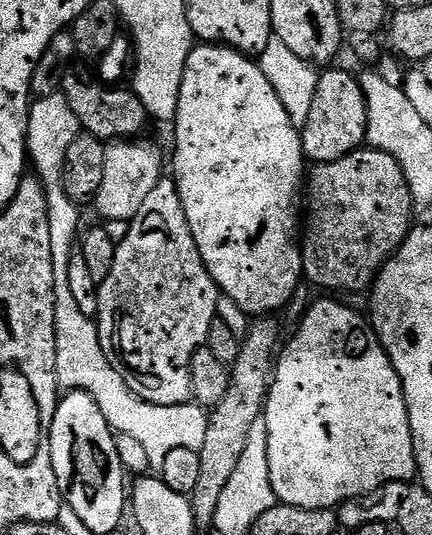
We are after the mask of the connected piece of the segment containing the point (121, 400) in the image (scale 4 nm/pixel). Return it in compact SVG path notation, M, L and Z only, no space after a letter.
M56 94L54 96L40 96L30 105L27 113L27 154L30 167L34 175L39 177L45 186L45 194L49 202L49 242L53 242L53 270L55 271L55 333L57 334L57 378L59 387L63 390L84 392L97 402L101 414L105 414L105 422L118 434L129 434L141 445L149 457L152 469L162 470L165 466L165 458L173 450L189 450L199 452L201 446L205 446L205 430L207 429L208 413L199 404L188 402L177 406L157 406L153 402L145 402L129 386L125 386L125 380L109 362L105 350L101 346L99 337L99 325L92 317L81 314L77 307L77 301L69 291L69 262L71 256L77 252L77 237L80 235L79 212L80 205L75 204L65 194L65 154L69 154L69 146L81 134L77 114L73 114L73 106L69 106L66 96Z

